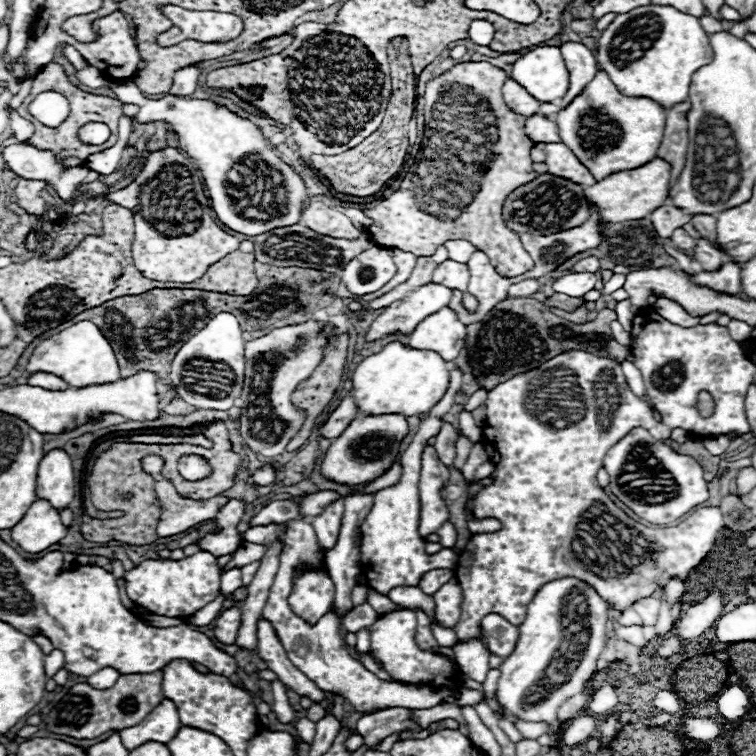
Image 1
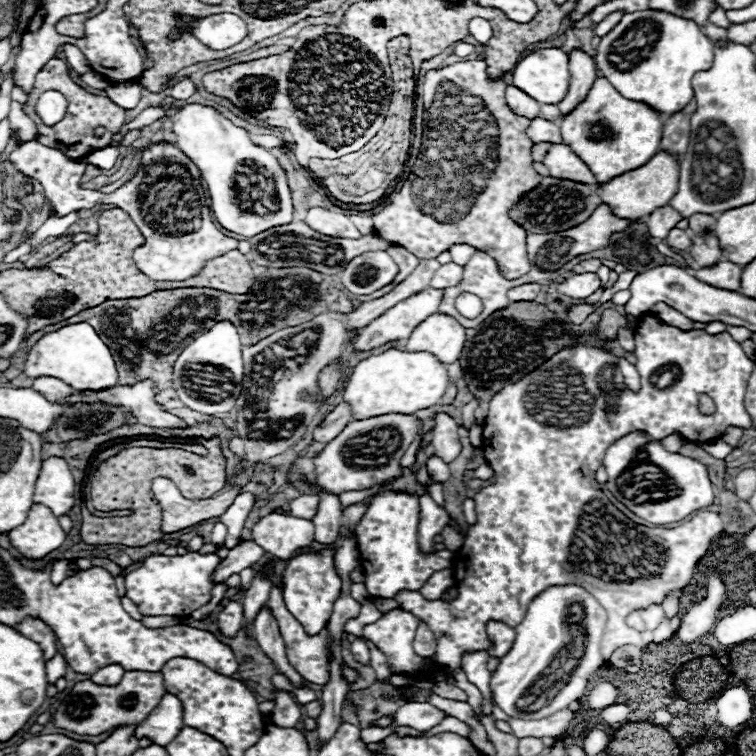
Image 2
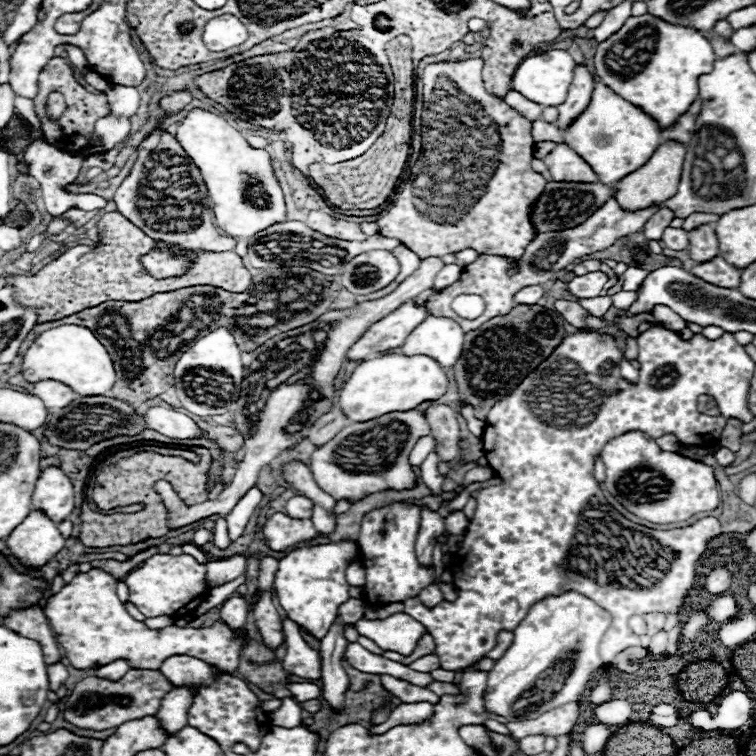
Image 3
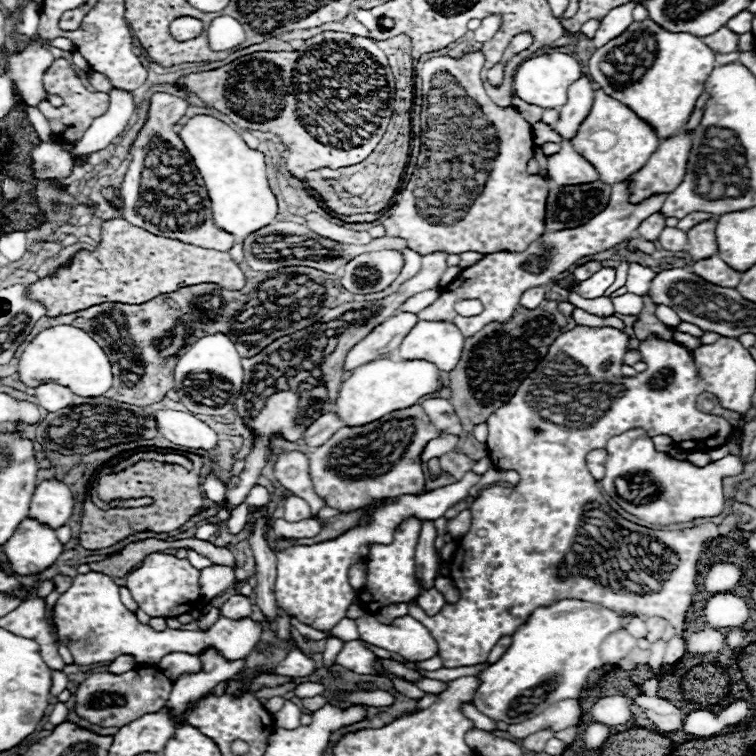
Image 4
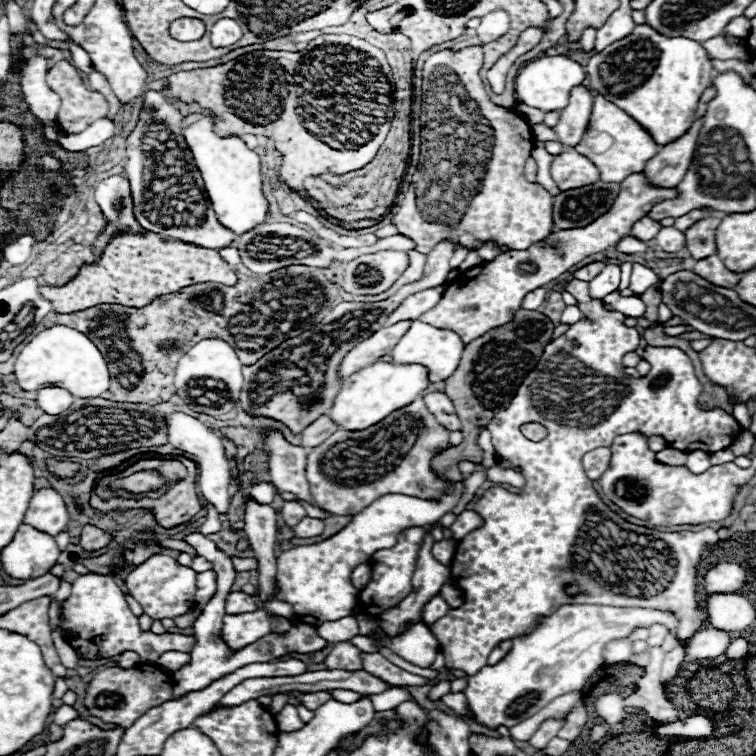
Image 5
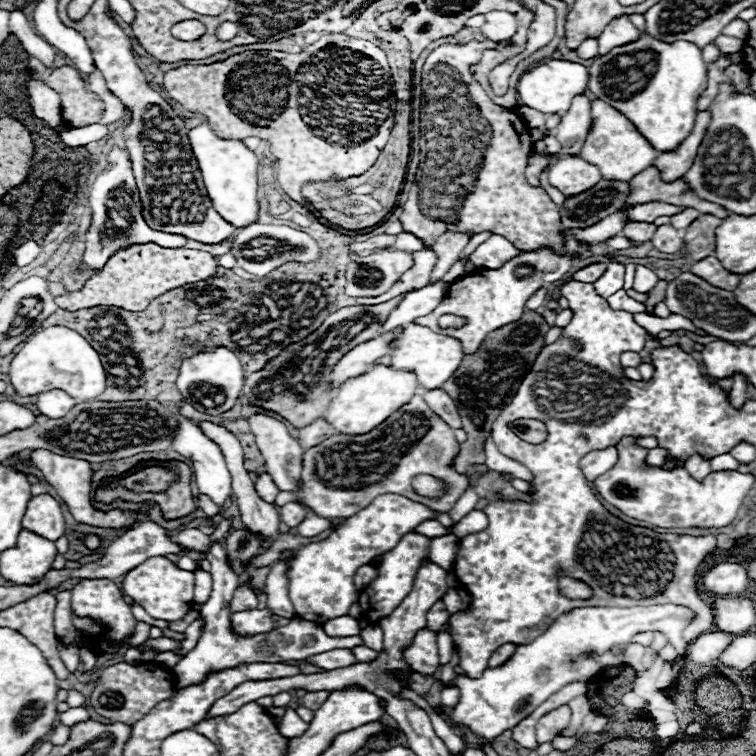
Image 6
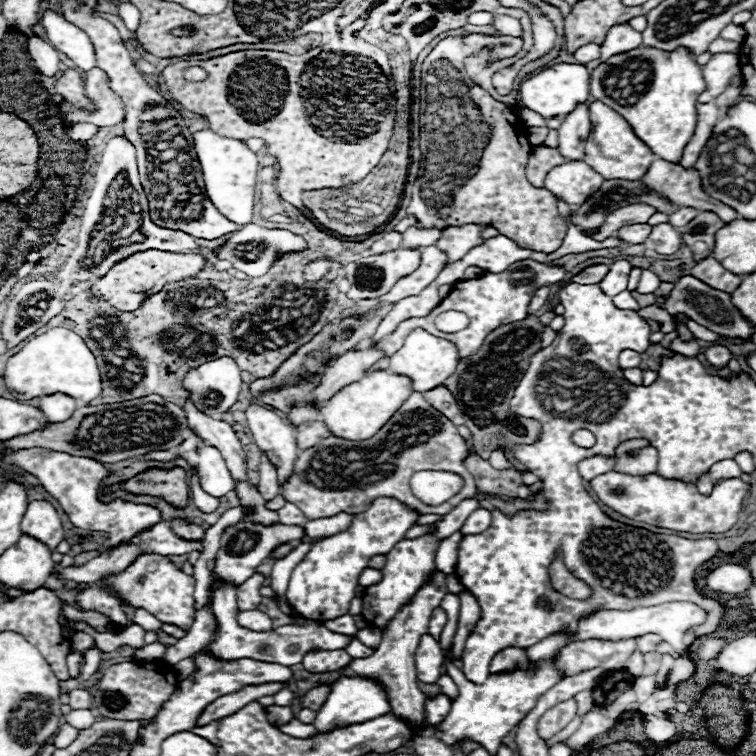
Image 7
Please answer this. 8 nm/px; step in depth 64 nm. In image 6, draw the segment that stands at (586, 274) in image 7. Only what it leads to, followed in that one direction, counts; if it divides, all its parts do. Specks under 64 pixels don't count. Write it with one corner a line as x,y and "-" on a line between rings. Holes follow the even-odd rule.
590,264
590,266
586,266
586,268
582,268
582,270
578,270
572,278
574,280
578,280
578,282
594,282
594,280
598,280
600,276
602,276
602,272
606,270
606,264

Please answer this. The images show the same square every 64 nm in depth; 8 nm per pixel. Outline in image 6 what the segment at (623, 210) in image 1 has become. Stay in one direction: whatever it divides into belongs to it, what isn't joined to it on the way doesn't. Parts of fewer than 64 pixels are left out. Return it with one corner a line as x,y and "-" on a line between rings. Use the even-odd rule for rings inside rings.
708,110
698,112
696,122
694,122
694,130
686,136
686,142
682,142
678,146
678,150
660,152
660,156
654,160
654,166
660,170
664,182
674,182
676,178
684,176
690,170
708,124
710,124
710,112

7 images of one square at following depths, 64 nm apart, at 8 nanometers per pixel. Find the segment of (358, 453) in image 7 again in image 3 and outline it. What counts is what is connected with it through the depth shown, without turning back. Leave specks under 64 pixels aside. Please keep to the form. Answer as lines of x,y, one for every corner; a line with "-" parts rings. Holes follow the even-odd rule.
418,410
386,414
370,422
352,422
344,426
328,444
312,452
310,470
314,482
334,500
362,500
372,492
386,488
412,488
416,476
408,464
408,454
420,436
430,436
430,426

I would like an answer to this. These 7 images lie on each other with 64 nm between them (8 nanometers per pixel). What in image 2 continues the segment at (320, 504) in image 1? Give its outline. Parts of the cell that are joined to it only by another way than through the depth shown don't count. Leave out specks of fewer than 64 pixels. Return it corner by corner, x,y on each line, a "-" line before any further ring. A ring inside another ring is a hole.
304,494
290,502
290,514
296,518
312,518
318,512
320,496
318,494

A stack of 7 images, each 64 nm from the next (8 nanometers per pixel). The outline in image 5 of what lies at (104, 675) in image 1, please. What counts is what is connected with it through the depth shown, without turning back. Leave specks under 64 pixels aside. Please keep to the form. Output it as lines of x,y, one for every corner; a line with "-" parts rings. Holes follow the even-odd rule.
124,652
124,654
120,654
120,658
118,658
118,666
120,668
134,668
136,664
140,664
140,656
136,654
136,652

